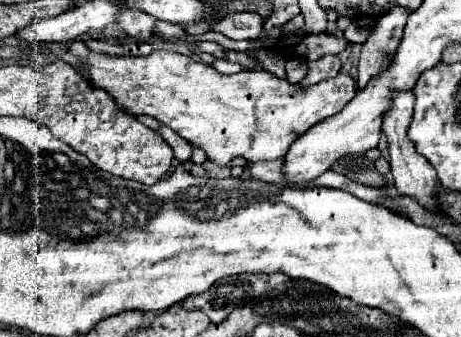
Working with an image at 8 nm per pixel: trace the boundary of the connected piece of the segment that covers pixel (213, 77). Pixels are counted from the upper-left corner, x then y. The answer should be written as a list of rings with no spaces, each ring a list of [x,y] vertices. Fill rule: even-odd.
[[[158,50],[150,56],[108,56],[92,52],[88,60],[82,60],[84,70],[88,72],[88,80],[96,88],[104,88],[114,96],[120,108],[126,108],[130,114],[148,114],[178,132],[184,140],[194,146],[200,146],[208,160],[218,166],[226,166],[232,158],[242,156],[248,162],[262,162],[262,160],[278,160],[284,158],[288,146],[300,138],[308,128],[314,124],[338,114],[354,96],[356,96],[356,82],[350,74],[340,72],[334,78],[322,80],[314,86],[300,86],[290,84],[286,78],[278,78],[272,72],[254,72],[242,70],[238,74],[226,76],[216,72],[212,66],[206,66],[198,58],[190,58],[178,52]]]

